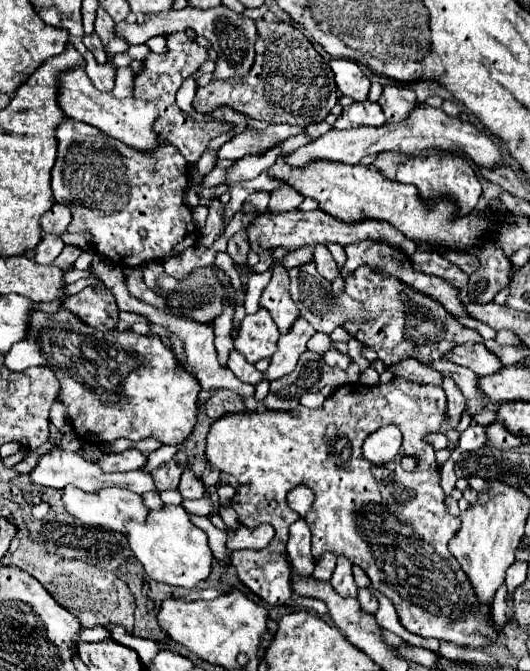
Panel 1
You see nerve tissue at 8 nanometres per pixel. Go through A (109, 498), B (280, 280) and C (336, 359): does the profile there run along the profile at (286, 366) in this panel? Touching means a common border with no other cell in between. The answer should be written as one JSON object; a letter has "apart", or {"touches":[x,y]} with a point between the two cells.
{"A":"apart","B":{"touches":[291,328]},"C":"apart"}

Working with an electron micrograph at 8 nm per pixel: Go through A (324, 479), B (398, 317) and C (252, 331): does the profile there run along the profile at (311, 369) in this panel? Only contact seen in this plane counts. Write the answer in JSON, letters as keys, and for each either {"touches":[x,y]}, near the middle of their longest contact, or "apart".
{"A":{"touches":[279,410]},"B":"apart","C":"apart"}

